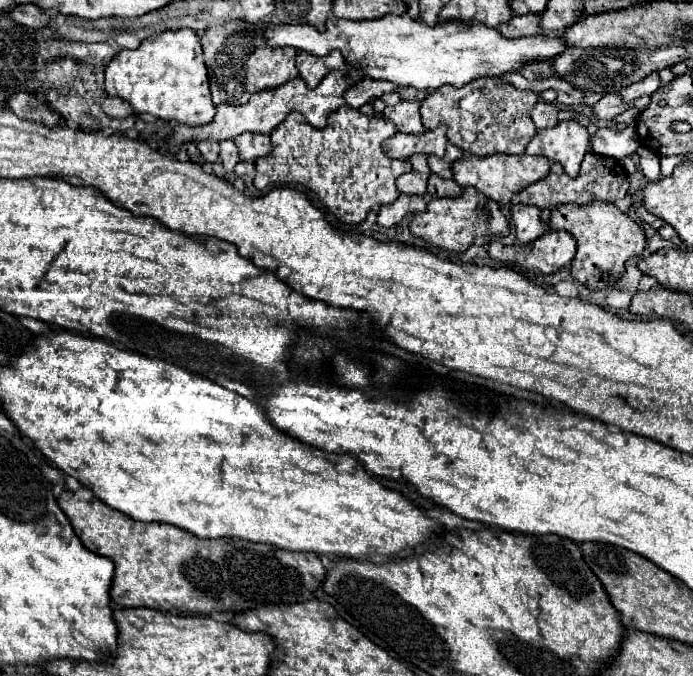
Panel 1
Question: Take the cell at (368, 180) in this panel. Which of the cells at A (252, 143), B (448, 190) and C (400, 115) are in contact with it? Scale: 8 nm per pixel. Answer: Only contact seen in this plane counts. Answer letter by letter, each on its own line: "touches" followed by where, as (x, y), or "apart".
A: touches (268, 152)
B: apart
C: touches (391, 122)

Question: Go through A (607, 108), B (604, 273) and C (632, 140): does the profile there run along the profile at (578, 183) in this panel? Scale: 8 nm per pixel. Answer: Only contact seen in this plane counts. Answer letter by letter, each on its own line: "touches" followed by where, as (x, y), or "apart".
A: apart
B: touches (582, 204)
C: touches (603, 155)

